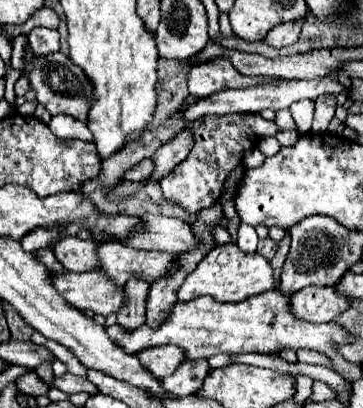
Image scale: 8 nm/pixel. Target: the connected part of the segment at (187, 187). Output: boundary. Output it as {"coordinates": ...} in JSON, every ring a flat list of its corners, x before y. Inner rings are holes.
{"coordinates":[[229,114,229,116,203,116,191,124,193,148,187,158,175,166,171,174,159,180,163,196,183,206,189,212,209,208,223,190,225,178,243,162,243,154,253,148,251,140,259,140,253,124,269,124,259,114]]}

